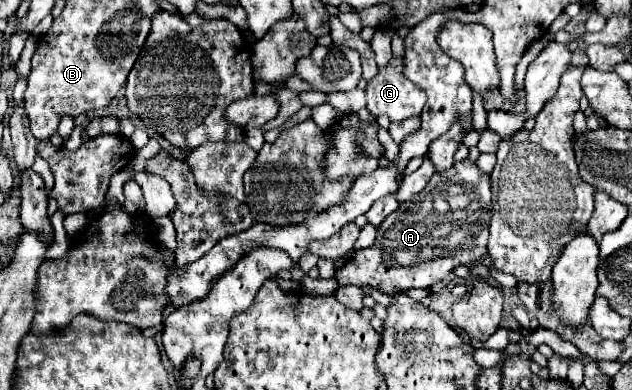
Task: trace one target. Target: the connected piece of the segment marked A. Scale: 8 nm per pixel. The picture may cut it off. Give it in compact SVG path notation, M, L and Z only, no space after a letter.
M463 159L453 163L447 173L435 173L427 189L419 193L415 199L405 201L395 213L391 213L379 227L375 245L369 249L357 251L349 263L337 269L335 279L339 285L373 285L383 293L391 293L393 289L419 289L431 287L443 281L455 267L481 263L487 255L487 237L489 237L489 221L491 221L491 177L483 173L471 159Z

